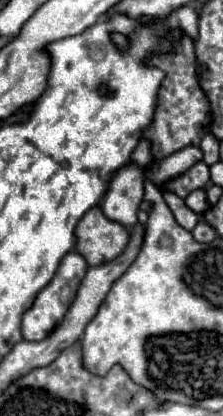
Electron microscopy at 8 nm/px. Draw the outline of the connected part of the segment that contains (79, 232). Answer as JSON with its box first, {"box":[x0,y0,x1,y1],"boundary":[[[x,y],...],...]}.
{"box":[75,207,129,265],"boundary":[[[91,207],[75,227],[77,251],[89,265],[101,265],[115,259],[129,241],[125,225],[111,221],[103,215],[101,207]]]}

